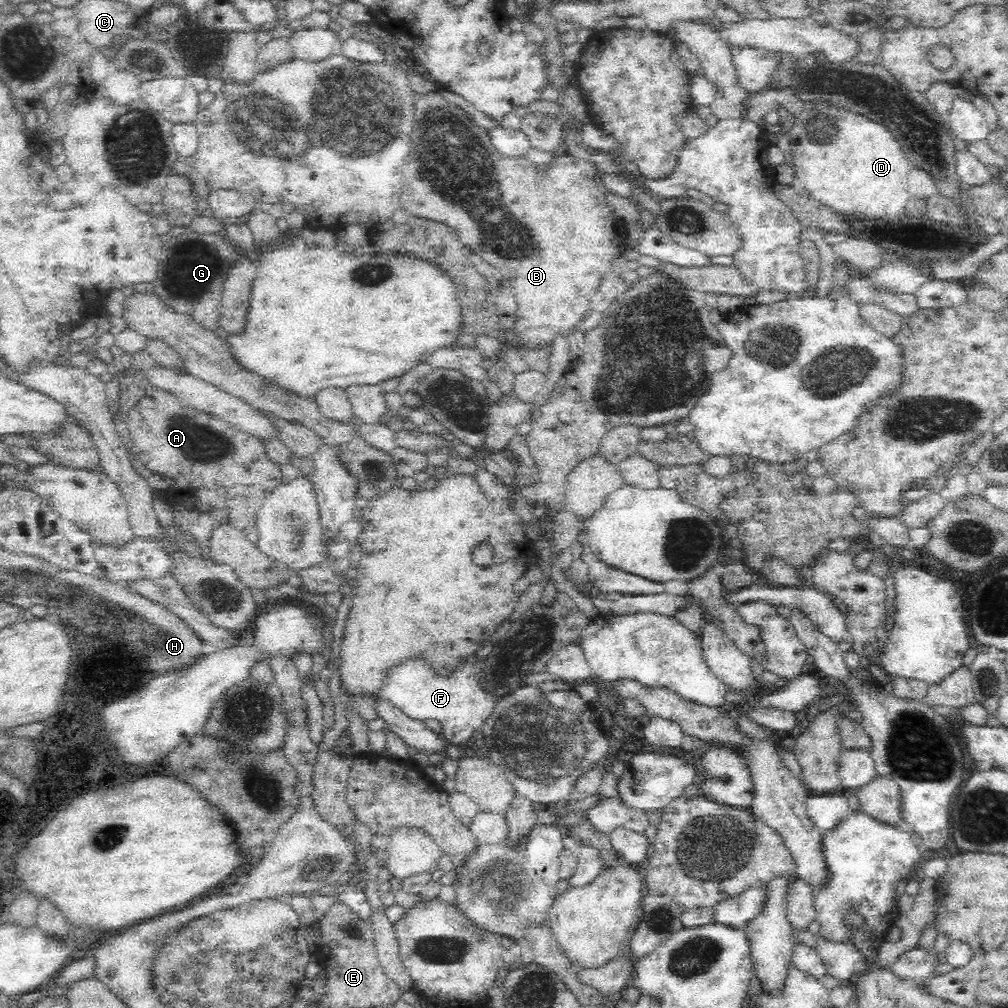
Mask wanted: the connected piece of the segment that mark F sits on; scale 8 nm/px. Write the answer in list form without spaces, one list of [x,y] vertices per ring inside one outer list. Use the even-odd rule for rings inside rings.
[[[404,662],[400,664],[400,668],[396,666],[384,677],[381,683],[382,697],[410,718],[437,720],[443,728],[446,740],[454,746],[460,746],[474,738],[474,732],[482,726],[484,719],[493,713],[497,701],[494,694],[478,686],[476,674],[468,664],[472,662],[466,662],[466,666],[454,670],[456,674],[452,674],[450,678],[438,678],[428,670],[426,662]]]

